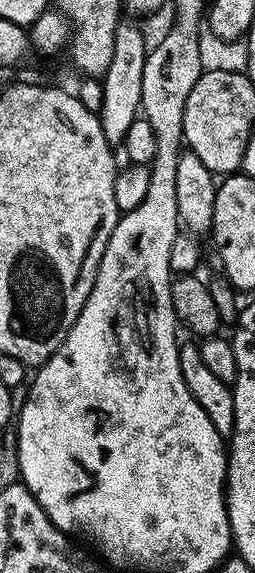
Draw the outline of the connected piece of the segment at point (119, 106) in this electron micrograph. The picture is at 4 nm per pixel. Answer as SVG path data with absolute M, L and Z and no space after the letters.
M123 19L116 27L115 46L112 61L101 79L102 103L97 114L103 135L107 136L109 145L120 146L126 137L131 123L138 118L142 101L143 67L146 65L146 55L149 46L145 43L145 37L136 20Z

